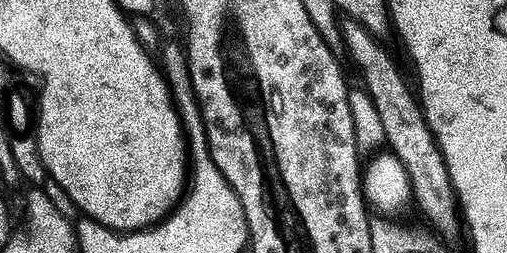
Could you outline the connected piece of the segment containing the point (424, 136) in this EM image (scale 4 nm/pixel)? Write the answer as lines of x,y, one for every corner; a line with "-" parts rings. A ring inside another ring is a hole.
348,18
341,27
341,43
347,46
347,51
351,54
351,59
356,67
363,71
363,83
368,97
375,104
375,109
379,114
381,125
386,135
386,146
390,154
396,155
405,169
405,173
411,182
411,191
414,202
419,202
419,209
424,217
432,223
439,231
451,235
454,231
462,232
465,224
463,221
463,212
459,209
459,198
455,196
453,181
449,177
449,169
445,157
441,153
439,144
435,142
435,135
431,132
431,127
427,123
427,118
423,115
423,108
417,98
416,92
407,84
399,67
394,59
380,46
380,40
370,34
358,21

